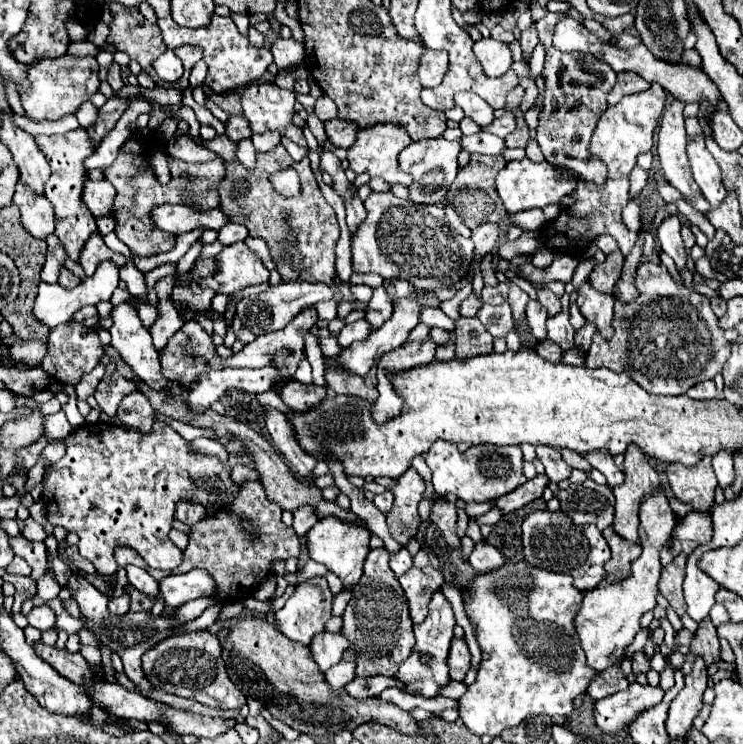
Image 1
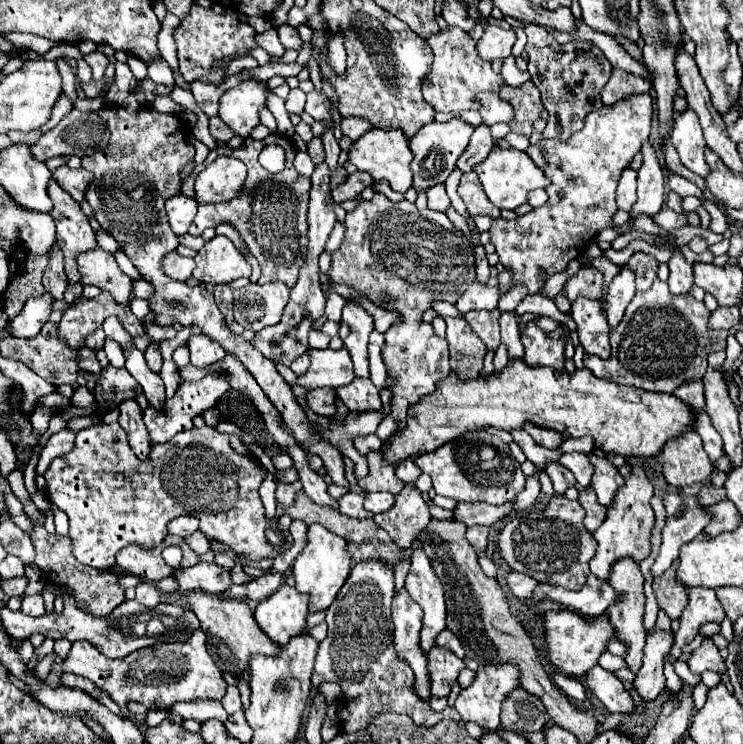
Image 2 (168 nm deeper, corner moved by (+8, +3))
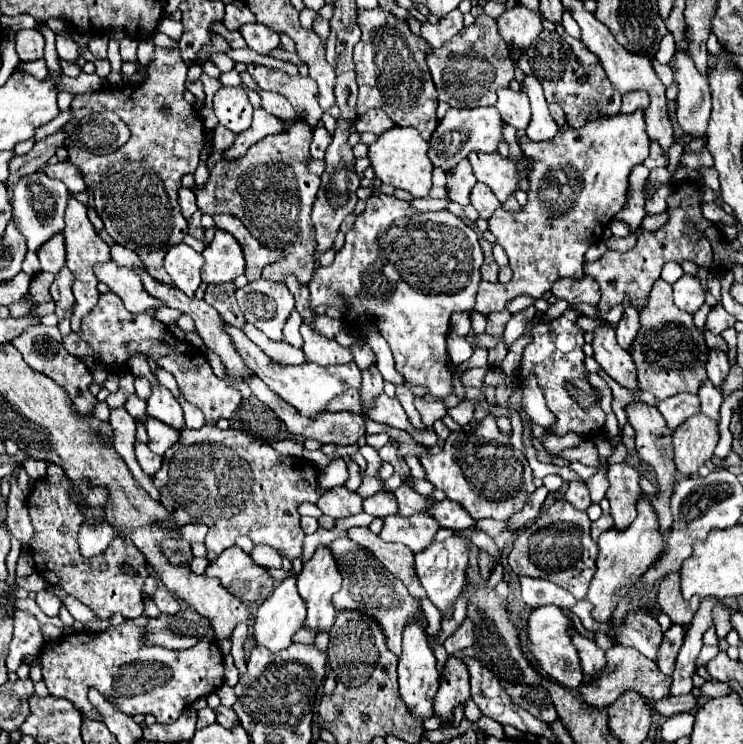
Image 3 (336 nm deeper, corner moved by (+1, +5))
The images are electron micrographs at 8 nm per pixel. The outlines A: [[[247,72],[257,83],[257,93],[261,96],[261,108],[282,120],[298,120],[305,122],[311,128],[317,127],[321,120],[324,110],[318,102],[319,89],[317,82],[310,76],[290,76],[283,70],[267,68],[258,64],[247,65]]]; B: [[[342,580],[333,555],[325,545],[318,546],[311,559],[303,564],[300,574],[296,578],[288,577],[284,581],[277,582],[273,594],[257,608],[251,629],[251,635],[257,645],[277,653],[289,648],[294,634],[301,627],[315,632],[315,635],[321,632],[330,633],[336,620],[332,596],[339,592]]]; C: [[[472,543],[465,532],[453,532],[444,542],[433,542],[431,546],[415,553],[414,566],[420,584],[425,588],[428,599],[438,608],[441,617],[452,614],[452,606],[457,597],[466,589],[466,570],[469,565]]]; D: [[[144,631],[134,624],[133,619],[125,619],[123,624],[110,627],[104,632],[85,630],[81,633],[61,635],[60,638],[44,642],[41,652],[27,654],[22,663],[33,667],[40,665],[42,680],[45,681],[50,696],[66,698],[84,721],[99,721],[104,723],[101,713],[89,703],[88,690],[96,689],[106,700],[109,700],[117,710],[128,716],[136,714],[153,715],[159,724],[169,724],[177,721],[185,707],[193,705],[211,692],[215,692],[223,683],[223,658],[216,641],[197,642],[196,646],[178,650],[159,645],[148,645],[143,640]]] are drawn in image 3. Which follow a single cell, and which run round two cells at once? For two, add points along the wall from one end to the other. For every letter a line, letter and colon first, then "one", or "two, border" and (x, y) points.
A: two, border (258, 89), (261, 88), (282, 95), (292, 105), (298, 118)
B: two, border (296, 578), (296, 589), (304, 603), (305, 609), (302, 626)
C: one
D: one

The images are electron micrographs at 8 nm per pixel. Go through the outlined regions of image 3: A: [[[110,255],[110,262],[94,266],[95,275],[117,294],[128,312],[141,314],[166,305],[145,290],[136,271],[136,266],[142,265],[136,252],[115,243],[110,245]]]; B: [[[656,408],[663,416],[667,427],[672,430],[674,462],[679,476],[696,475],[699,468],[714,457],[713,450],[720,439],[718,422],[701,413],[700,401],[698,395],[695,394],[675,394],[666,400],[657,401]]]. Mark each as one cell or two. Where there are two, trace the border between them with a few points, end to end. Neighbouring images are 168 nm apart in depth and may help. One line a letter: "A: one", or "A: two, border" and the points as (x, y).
A: two, border (111, 260), (120, 265), (131, 267), (135, 271)
B: two, border (699, 412), (689, 416), (672, 431)

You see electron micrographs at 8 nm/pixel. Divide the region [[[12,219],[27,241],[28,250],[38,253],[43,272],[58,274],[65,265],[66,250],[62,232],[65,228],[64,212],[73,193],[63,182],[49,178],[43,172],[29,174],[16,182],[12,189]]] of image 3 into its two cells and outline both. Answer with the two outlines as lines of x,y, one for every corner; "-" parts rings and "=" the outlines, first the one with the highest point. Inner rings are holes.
43,172
29,174
16,182
12,189
14,200
11,204
12,219
18,225
27,241
28,250
38,253
41,246
53,236
62,234
65,228
64,212
73,193
63,182
49,178
=
62,234
53,236
38,251
40,268
43,272
58,274
65,265
66,250

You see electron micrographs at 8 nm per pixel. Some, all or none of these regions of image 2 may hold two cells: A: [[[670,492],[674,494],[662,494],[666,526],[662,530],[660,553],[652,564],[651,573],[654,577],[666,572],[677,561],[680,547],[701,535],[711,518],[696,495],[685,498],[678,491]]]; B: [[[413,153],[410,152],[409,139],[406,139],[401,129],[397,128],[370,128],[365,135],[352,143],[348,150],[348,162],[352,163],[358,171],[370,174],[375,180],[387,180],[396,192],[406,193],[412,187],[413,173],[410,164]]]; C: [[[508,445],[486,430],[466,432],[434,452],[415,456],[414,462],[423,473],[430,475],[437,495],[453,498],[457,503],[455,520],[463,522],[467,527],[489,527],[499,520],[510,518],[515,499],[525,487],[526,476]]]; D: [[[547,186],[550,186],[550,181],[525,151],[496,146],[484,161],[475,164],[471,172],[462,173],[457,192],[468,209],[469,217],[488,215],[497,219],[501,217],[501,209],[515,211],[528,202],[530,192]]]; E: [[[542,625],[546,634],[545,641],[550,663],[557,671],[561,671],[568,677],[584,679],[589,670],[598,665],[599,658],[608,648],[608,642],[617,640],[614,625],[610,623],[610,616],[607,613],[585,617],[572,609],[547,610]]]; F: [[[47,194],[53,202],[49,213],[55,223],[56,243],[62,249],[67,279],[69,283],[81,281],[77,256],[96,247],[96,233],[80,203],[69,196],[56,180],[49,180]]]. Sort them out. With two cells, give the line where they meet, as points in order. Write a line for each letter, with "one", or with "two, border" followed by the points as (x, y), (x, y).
A: one
B: one
C: two, border (514, 500), (498, 504), (481, 500), (457, 503)
D: two, border (472, 170), (477, 176), (485, 196), (500, 209)
E: one
F: one

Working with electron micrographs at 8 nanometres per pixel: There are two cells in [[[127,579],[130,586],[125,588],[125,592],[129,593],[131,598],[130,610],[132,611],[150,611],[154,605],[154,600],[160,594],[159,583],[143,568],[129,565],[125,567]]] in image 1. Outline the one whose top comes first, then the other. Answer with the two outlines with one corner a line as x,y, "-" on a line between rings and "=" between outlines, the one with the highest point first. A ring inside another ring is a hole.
129,565
125,569
131,586
135,587
143,595
147,595
147,599
155,600
159,596
159,583
146,570
146,566
141,568
135,565
=
127,586
125,592
129,593
131,598
130,610
132,611
150,611
154,605
153,599
147,599
147,595
143,595
133,586

